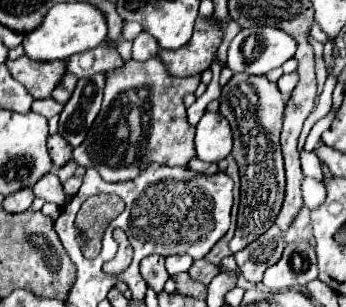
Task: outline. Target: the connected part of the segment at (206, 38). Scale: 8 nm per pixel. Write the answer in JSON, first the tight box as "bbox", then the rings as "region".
{"bbox":[158,18,222,78],"region":[[[198,18],[194,34],[188,44],[178,50],[160,50],[158,56],[170,76],[188,78],[192,74],[202,74],[216,56],[222,40],[222,28],[214,20]]]}

